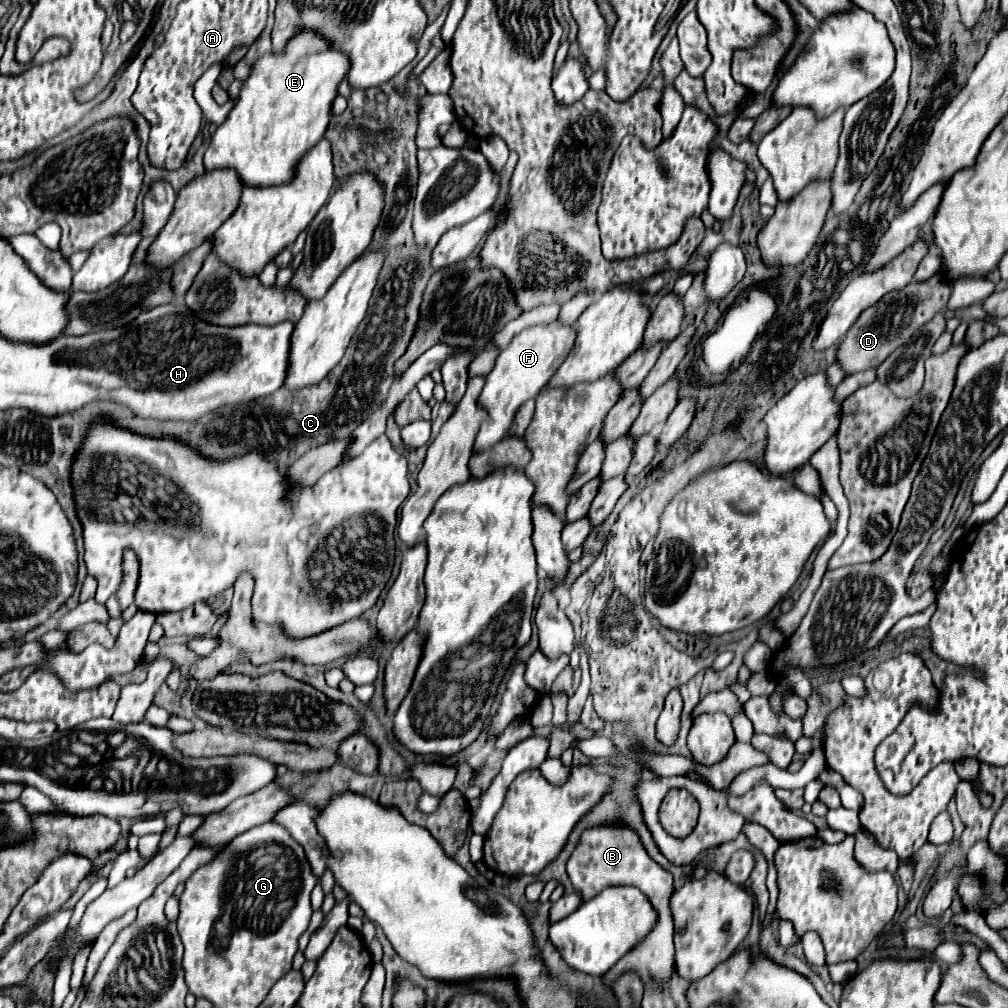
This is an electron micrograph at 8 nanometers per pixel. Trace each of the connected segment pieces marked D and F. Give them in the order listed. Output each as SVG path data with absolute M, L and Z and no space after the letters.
M936 273L926 281L910 281L906 287L890 291L878 303L864 309L836 349L836 363L846 377L858 371L876 369L892 351L904 345L922 325L926 325L938 311L946 307L950 291L952 289L948 289L948 285L940 285L940 273Z
M558 321L544 327L542 325L528 327L512 339L508 349L504 349L504 353L498 355L494 369L486 375L486 383L478 399L478 405L488 409L488 423L480 427L480 433L474 443L474 453L492 449L498 441L502 441L508 435L508 429L520 405L526 403L528 399L534 399L540 393L540 389L548 383L552 373L560 367L560 361L564 361L572 345L574 345L572 327L564 327Z

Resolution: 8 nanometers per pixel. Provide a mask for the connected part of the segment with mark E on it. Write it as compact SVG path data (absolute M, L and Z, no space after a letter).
M298 33L286 47L284 55L264 55L250 71L228 119L214 131L204 153L204 169L234 169L246 187L276 187L290 183L296 177L298 161L324 137L330 121L332 101L338 83L348 73L348 57L324 41L318 33Z

